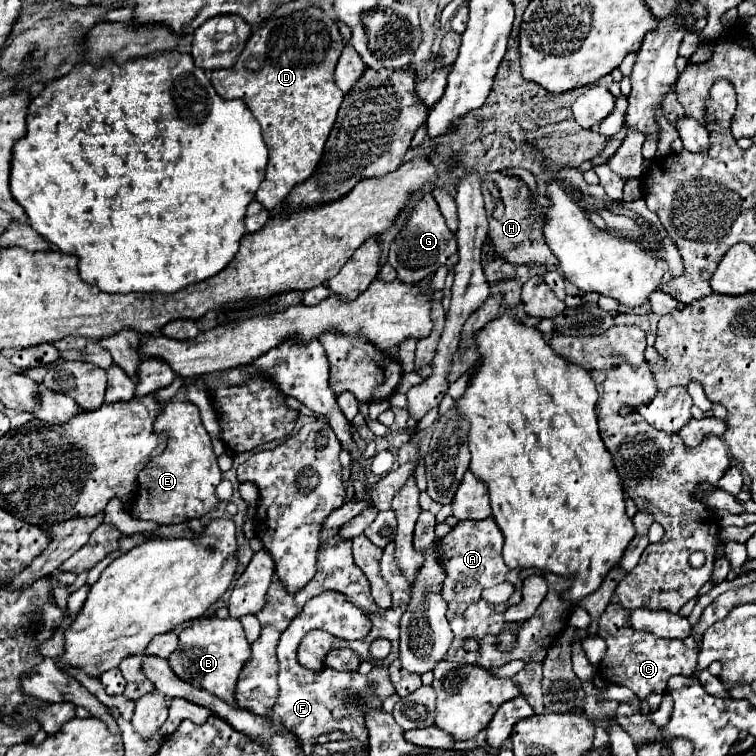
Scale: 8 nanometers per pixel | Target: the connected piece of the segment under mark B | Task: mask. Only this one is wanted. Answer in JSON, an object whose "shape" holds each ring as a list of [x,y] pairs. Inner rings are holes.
{"shape":[[[209,617],[209,619],[199,619],[195,621],[191,627],[181,631],[179,637],[179,645],[183,645],[181,649],[177,649],[171,657],[169,657],[169,665],[171,669],[187,683],[193,683],[195,687],[207,689],[213,695],[217,695],[219,699],[227,701],[229,705],[233,705],[233,685],[237,685],[237,677],[241,673],[241,669],[245,667],[245,663],[251,657],[251,645],[245,639],[245,631],[239,619],[217,619],[217,617]]]}

